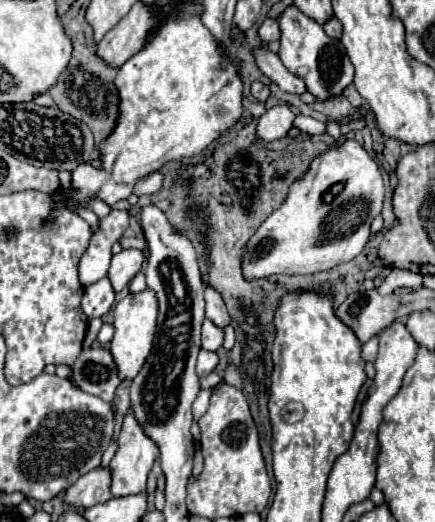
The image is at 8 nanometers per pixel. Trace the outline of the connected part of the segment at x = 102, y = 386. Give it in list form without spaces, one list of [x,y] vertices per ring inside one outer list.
[[[90,347],[80,351],[72,367],[72,379],[82,391],[96,395],[108,403],[112,401],[114,391],[120,385],[114,359],[110,351],[102,347]]]

